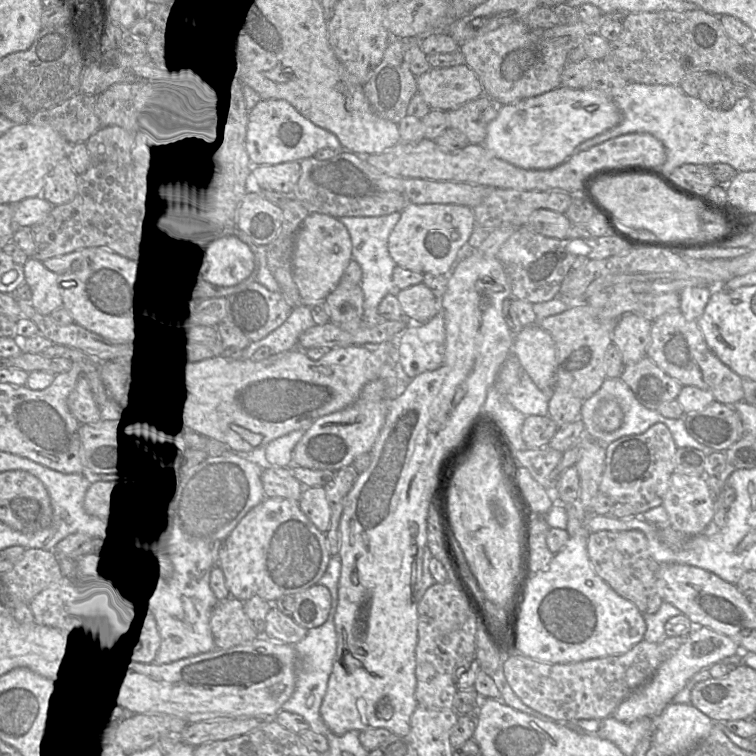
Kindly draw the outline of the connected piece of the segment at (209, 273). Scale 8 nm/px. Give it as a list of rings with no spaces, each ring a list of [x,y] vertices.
[[[216,238],[202,252],[200,272],[213,286],[229,287],[247,279],[256,266],[250,247],[237,238]]]

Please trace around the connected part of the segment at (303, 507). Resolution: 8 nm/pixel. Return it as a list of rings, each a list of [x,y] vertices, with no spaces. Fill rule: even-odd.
[[[323,487],[304,488],[298,501],[300,510],[323,533],[330,526],[331,509]]]

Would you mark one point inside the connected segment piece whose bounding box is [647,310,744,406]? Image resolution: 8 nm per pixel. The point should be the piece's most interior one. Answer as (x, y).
(678, 347)

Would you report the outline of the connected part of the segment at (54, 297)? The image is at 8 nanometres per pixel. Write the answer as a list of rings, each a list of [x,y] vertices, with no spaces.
[[[29,258],[23,265],[25,281],[32,290],[31,303],[43,315],[63,307],[59,275],[47,269],[42,261]]]

